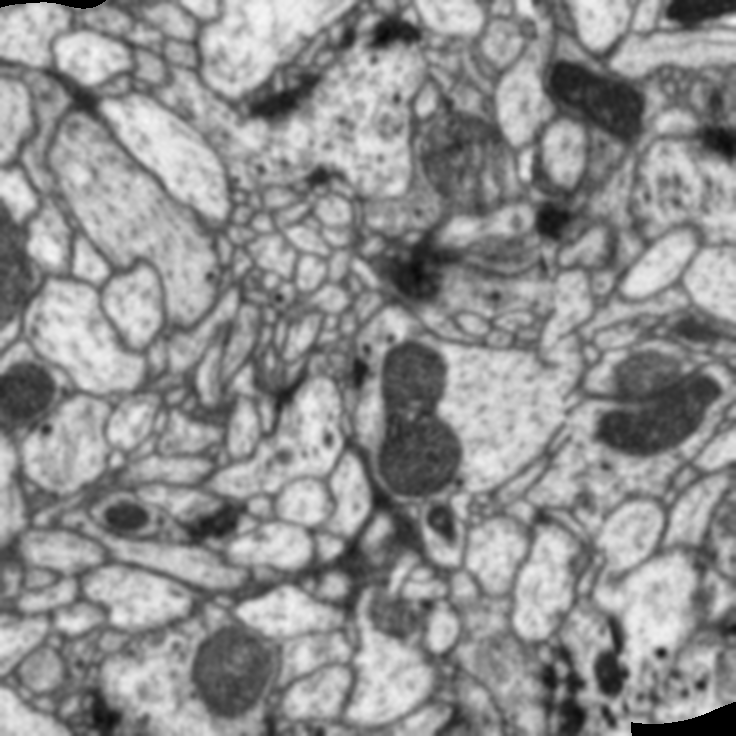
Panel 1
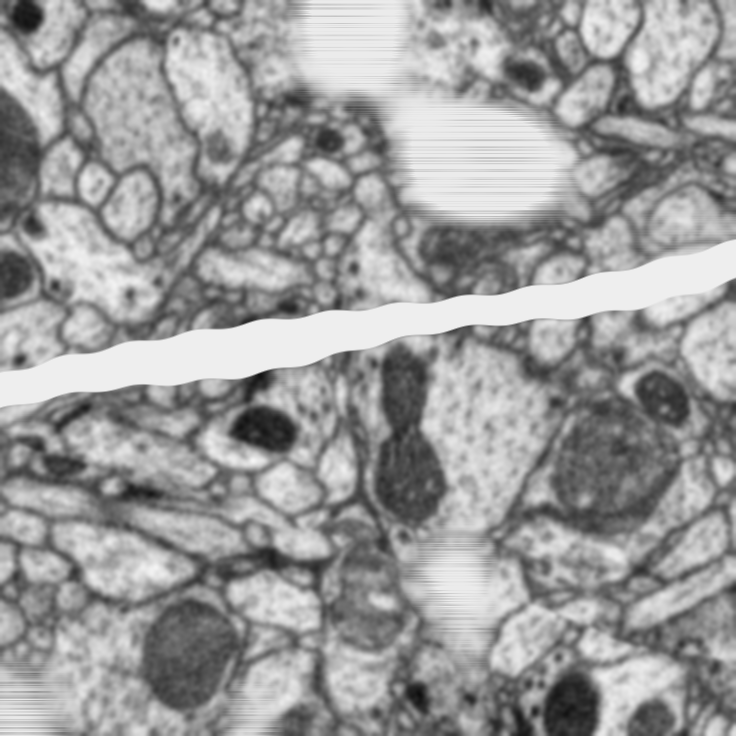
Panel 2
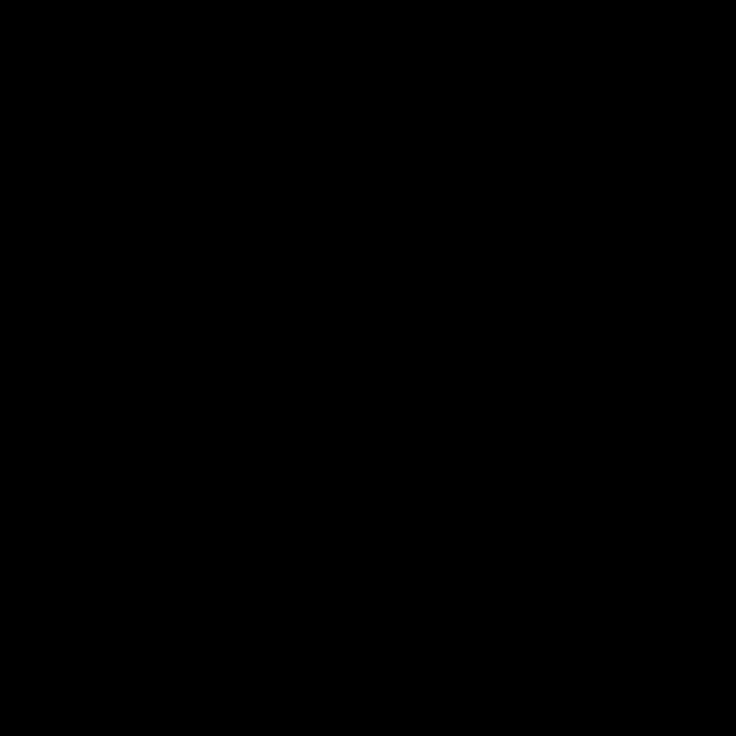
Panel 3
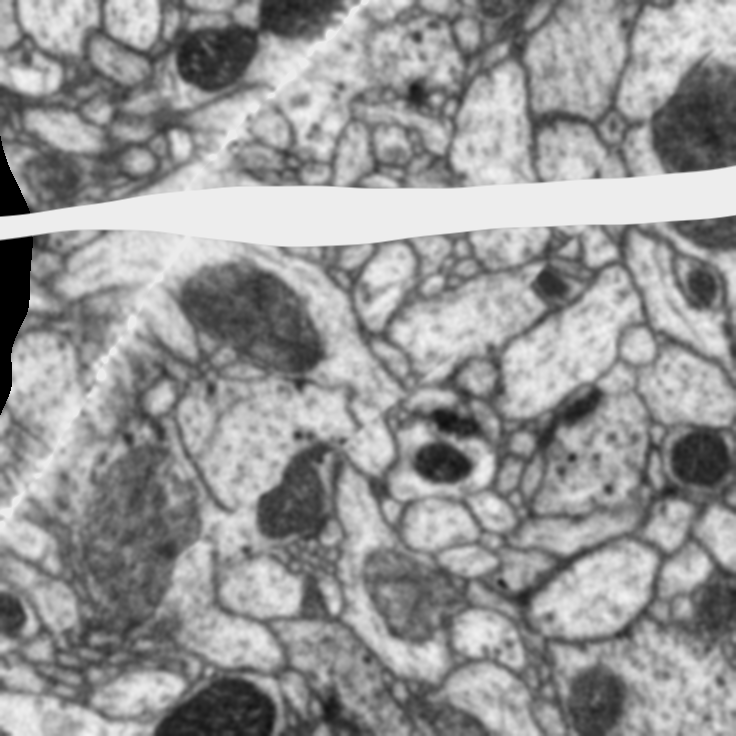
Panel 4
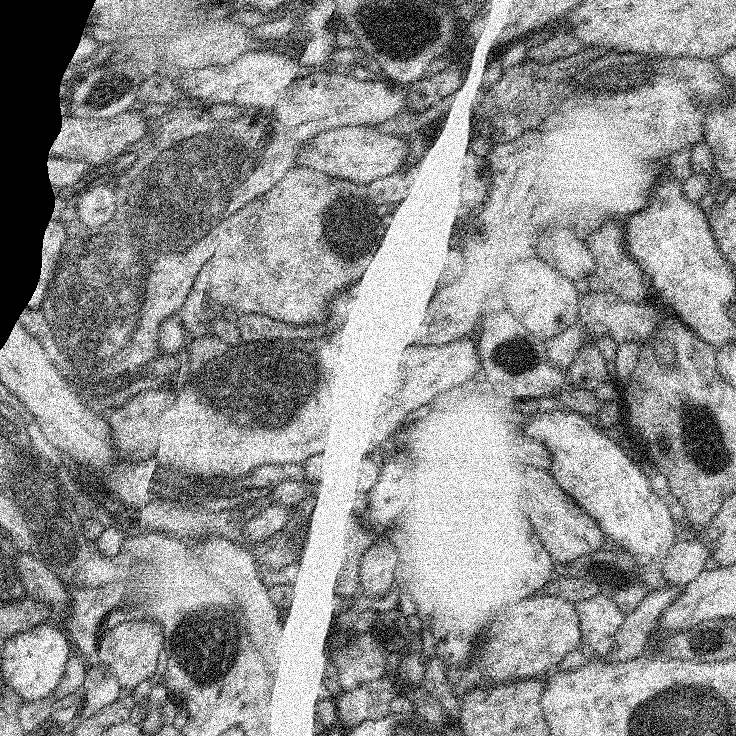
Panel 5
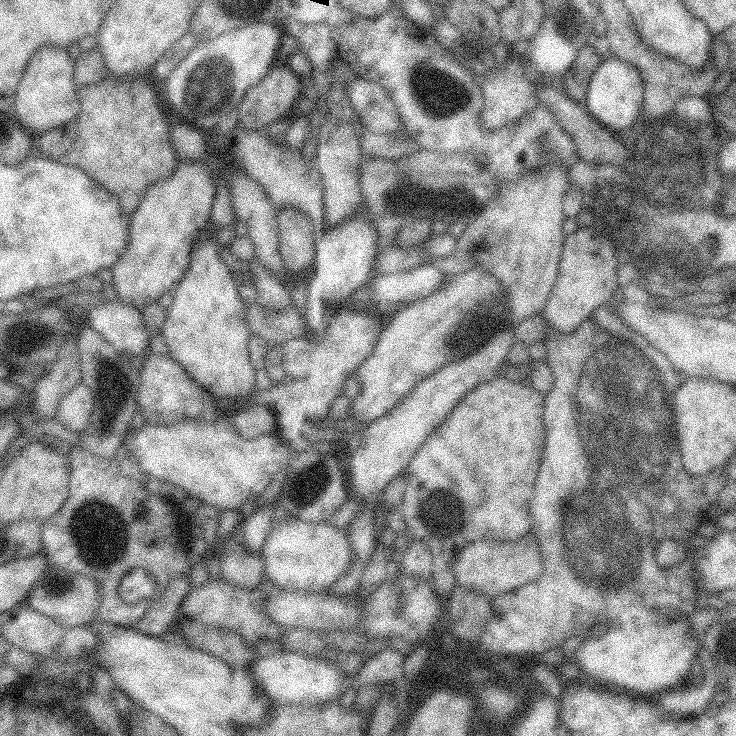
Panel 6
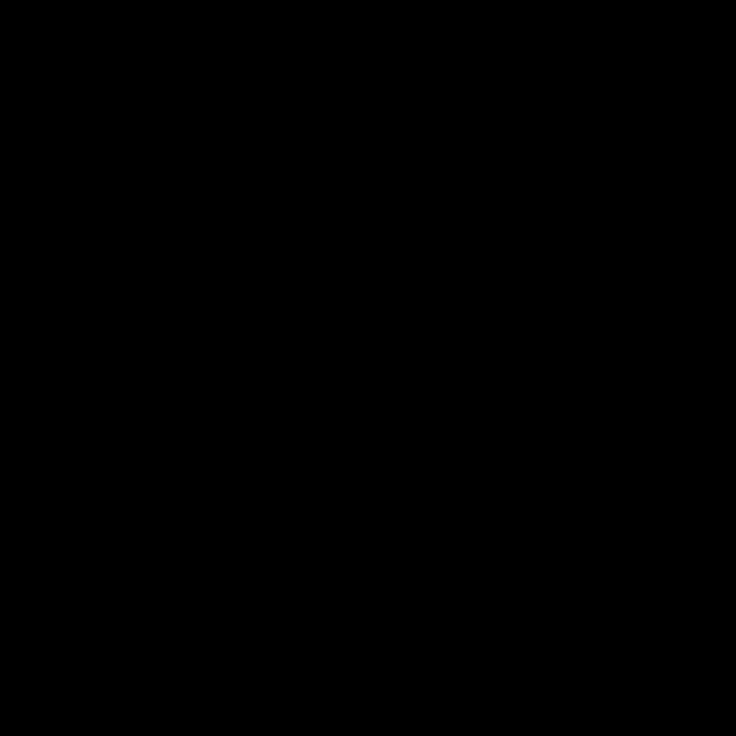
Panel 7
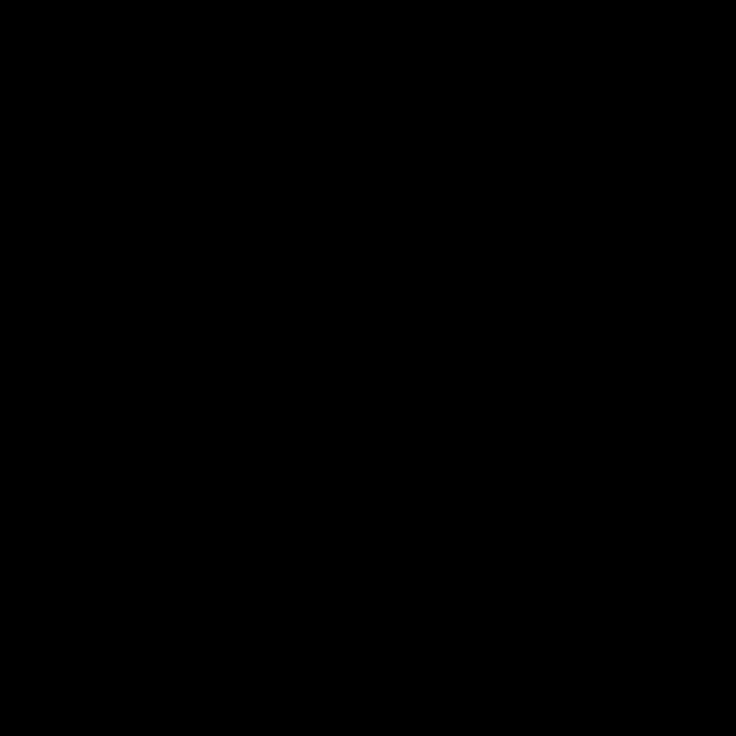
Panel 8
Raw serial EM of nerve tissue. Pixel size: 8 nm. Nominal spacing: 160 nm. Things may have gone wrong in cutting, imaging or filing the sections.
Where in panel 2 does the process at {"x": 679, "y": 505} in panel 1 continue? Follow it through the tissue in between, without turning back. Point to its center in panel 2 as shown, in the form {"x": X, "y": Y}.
{"x": 652, "y": 611}

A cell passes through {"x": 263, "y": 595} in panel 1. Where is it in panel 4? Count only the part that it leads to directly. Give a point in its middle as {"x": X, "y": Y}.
{"x": 484, "y": 633}

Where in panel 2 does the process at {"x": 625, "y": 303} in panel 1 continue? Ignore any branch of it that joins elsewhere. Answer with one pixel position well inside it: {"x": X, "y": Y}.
{"x": 610, "y": 246}

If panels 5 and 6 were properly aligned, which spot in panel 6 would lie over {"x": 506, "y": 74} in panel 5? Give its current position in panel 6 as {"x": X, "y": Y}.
{"x": 395, "y": 719}

